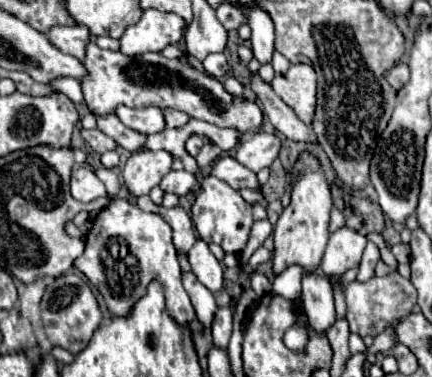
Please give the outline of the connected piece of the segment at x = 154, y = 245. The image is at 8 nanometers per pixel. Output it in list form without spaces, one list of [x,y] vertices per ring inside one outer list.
[[[113,201],[93,219],[93,227],[87,233],[85,253],[75,261],[75,267],[97,285],[113,315],[127,315],[131,303],[135,303],[147,289],[147,283],[157,279],[167,295],[167,311],[177,323],[185,325],[195,319],[195,311],[181,285],[181,267],[171,237],[173,229],[159,215],[145,213],[129,201]]]

